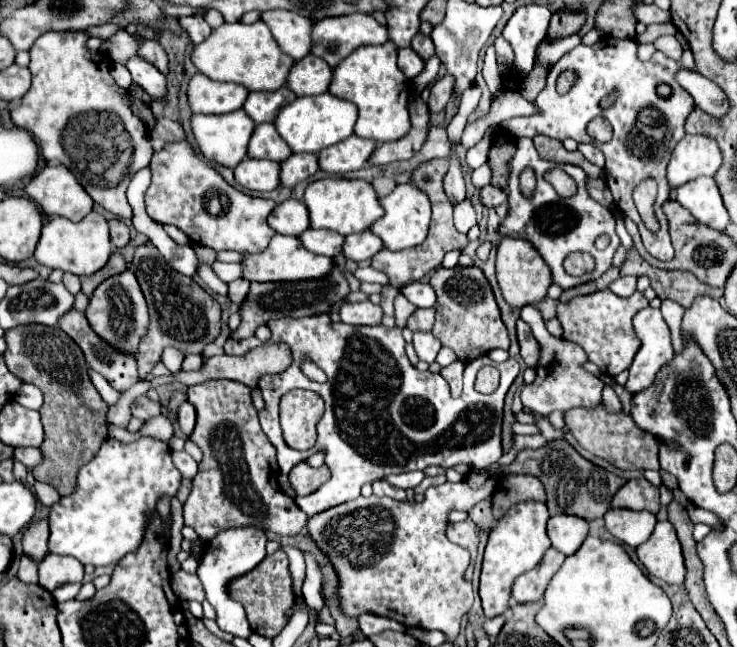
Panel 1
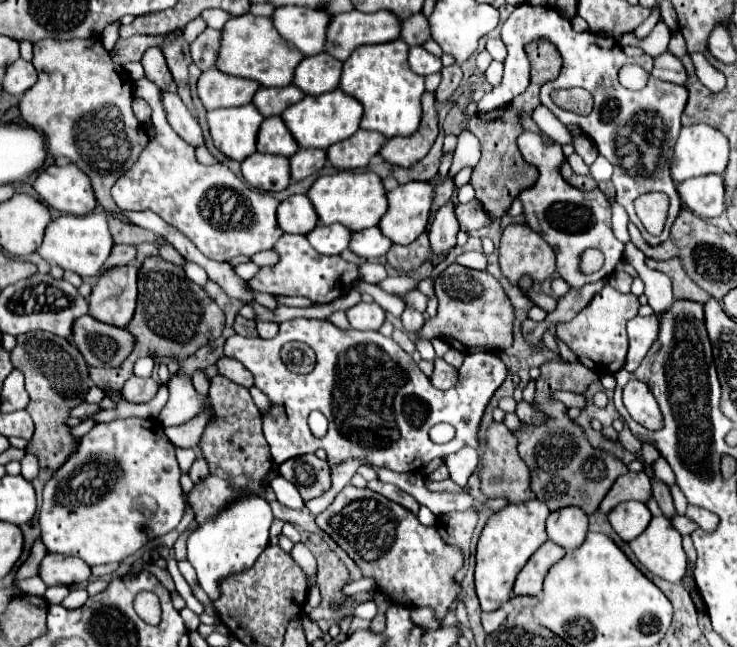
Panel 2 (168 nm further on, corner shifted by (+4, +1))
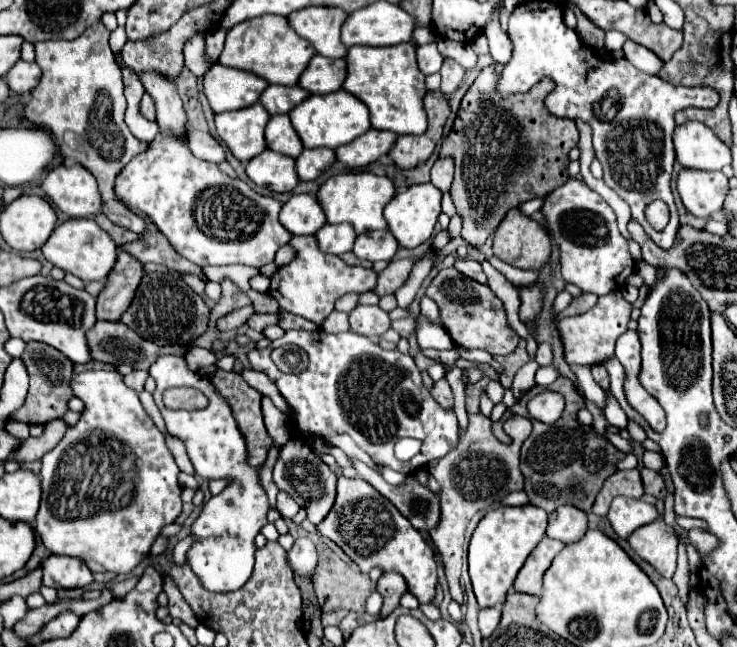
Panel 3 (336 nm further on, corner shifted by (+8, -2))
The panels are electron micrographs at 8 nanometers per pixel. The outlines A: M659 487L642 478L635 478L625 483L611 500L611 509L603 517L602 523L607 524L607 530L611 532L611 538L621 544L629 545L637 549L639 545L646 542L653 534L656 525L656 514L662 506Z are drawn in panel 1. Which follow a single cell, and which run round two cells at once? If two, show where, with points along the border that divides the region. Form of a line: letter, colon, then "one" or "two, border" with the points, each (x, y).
A: two, border (611, 509), (622, 507), (647, 509), (655, 515)

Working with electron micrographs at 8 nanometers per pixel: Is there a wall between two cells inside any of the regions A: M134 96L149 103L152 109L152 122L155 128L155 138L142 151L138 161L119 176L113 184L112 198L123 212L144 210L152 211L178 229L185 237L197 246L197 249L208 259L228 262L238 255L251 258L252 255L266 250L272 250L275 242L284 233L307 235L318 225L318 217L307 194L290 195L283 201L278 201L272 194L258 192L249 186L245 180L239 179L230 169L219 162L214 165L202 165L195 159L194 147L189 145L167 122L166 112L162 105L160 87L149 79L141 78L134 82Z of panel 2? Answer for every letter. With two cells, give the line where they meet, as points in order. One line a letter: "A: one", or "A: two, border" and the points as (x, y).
A: two, border (280, 202), (276, 207), (275, 217), (276, 223), (284, 231)

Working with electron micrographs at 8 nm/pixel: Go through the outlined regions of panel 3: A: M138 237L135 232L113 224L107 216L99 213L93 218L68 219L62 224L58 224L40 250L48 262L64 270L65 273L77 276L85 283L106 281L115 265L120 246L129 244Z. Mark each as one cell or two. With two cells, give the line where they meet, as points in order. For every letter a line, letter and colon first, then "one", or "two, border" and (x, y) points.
A: two, border (94, 218), (94, 221), (119, 247)

